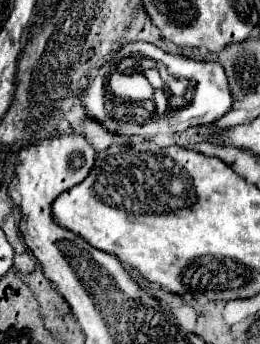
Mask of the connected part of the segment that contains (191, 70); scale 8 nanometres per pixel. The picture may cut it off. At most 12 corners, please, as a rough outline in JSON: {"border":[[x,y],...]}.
{"border":[[148,42],[125,44],[114,58],[132,55],[162,63],[188,79],[192,99],[174,129],[212,125],[234,109],[220,63],[194,61]]}

